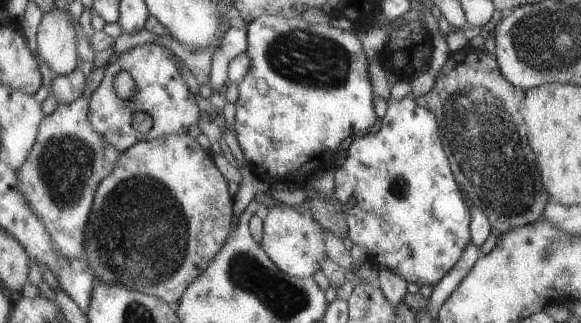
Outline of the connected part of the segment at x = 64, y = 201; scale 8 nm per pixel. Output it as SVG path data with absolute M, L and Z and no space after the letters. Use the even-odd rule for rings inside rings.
M104 66L94 67L87 75L84 82L83 94L69 105L57 105L57 109L51 113L44 123L41 123L37 142L29 153L24 167L17 171L17 187L24 192L25 199L36 213L36 216L45 223L49 236L52 239L52 247L57 255L63 259L79 259L84 255L84 230L88 224L89 211L92 208L92 198L96 194L97 187L105 175L116 166L119 153L113 147L108 147L96 132L92 131L91 120L88 116L88 106L92 94L100 86L104 75Z

